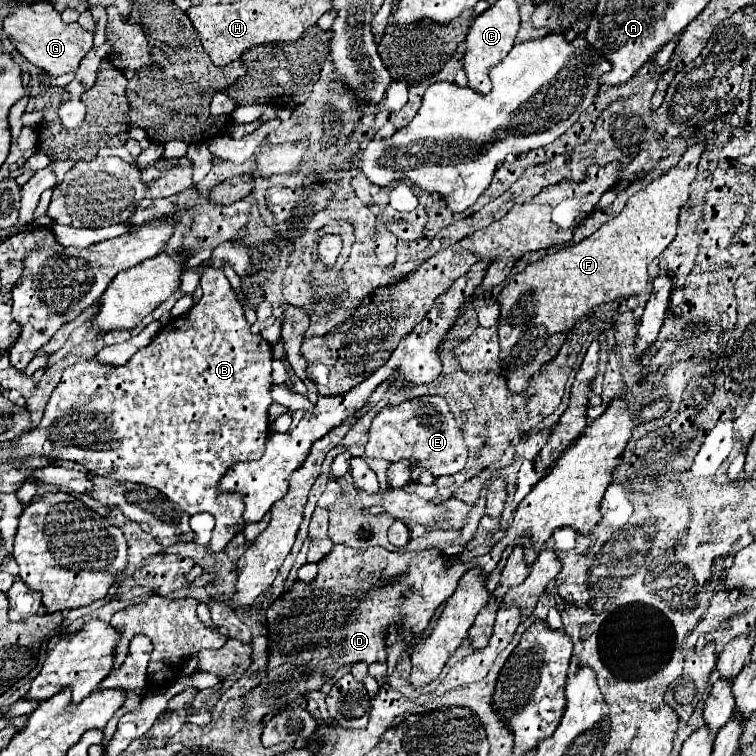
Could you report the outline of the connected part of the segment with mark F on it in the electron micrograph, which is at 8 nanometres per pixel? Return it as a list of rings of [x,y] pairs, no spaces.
[[[705,138],[689,146],[677,166],[633,194],[623,212],[603,224],[595,234],[511,276],[511,282],[499,294],[499,344],[503,374],[507,376],[507,388],[511,388],[511,392],[527,388],[531,376],[557,356],[577,318],[597,304],[645,290],[649,262],[659,256],[677,234],[677,218],[689,200],[689,186],[697,176],[697,164],[705,146]]]

